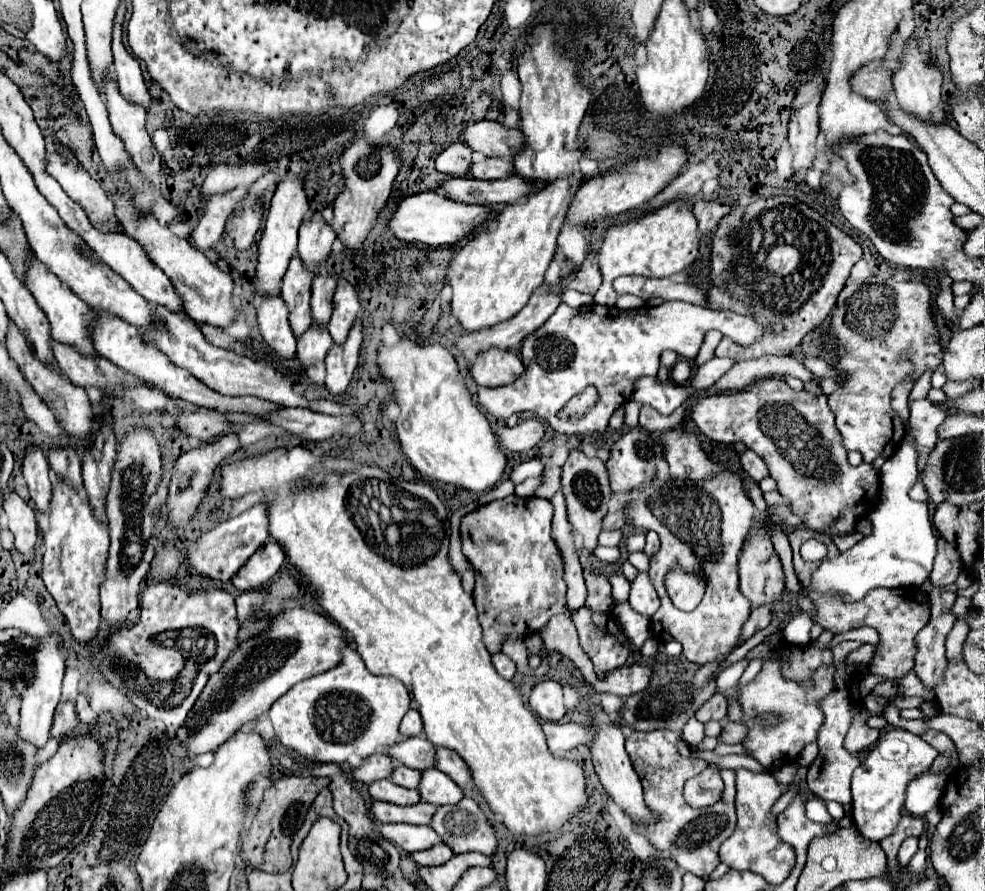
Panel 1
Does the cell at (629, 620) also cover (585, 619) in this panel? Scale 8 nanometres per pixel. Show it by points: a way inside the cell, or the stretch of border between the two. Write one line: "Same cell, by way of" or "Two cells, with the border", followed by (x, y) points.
Two cells, with the border (611, 612), (613, 617), (619, 622), (619, 627), (624, 631), (633, 648)

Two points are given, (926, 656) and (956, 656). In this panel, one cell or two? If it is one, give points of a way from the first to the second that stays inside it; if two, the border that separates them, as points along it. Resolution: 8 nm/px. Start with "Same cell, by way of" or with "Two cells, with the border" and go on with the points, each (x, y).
Two cells, with the border (947, 661), (945, 653), (945, 641), (947, 635), (952, 630), (958, 617)

